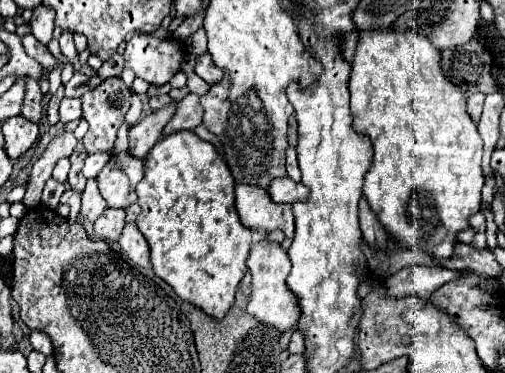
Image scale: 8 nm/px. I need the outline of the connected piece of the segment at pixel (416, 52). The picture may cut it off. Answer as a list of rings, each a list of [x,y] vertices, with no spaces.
[[[359,31],[359,49],[355,49],[355,57],[351,63],[351,75],[349,75],[349,93],[351,93],[351,113],[355,117],[355,129],[361,129],[365,135],[371,137],[373,143],[373,159],[371,159],[371,169],[367,171],[365,183],[363,183],[363,195],[367,197],[371,209],[383,223],[383,227],[395,237],[395,241],[403,247],[417,247],[417,249],[427,249],[427,253],[435,257],[451,257],[453,247],[457,243],[457,233],[467,229],[469,215],[479,211],[481,203],[481,189],[483,189],[483,173],[481,173],[481,153],[483,153],[483,139],[477,131],[477,123],[471,121],[467,113],[467,97],[465,93],[447,81],[447,77],[441,73],[441,53],[431,45],[431,41],[417,33],[417,31]]]

